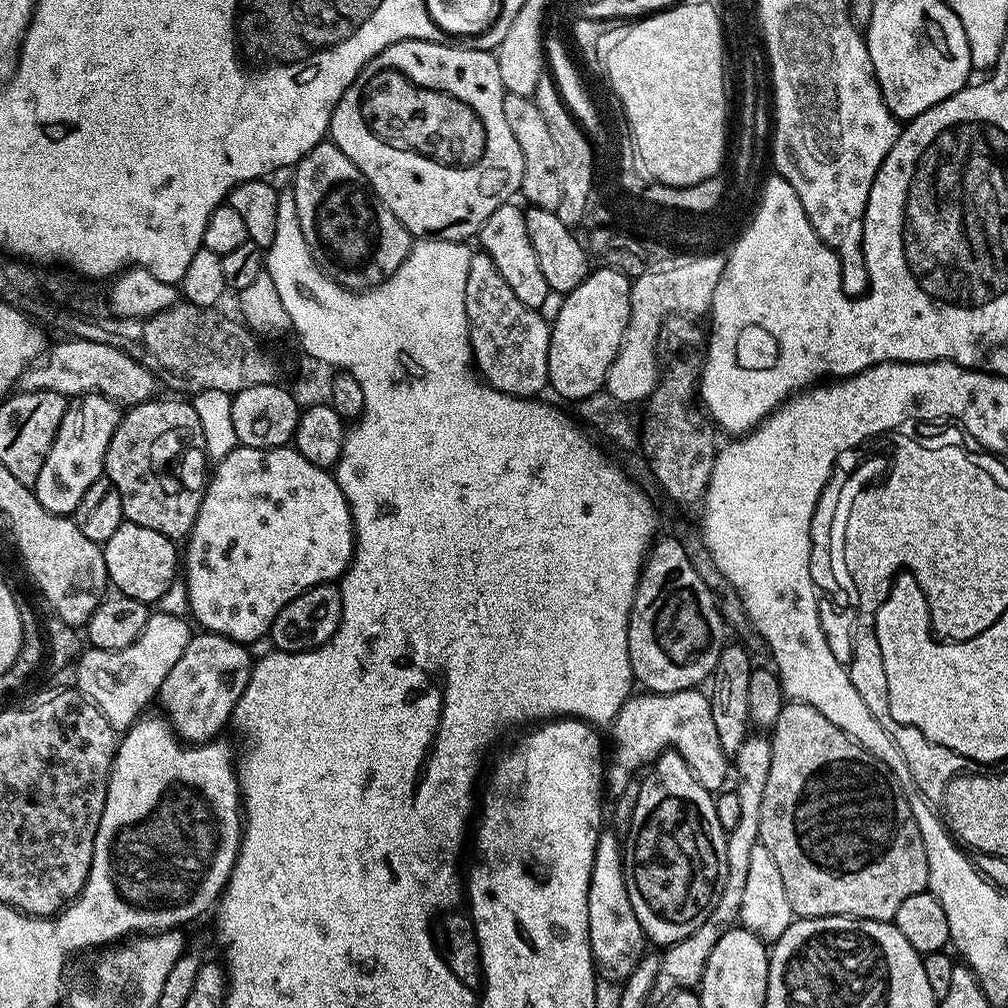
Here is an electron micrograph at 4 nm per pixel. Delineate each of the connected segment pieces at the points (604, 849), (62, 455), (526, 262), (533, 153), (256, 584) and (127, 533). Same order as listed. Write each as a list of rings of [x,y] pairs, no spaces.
[[[612,830],[601,831],[598,838],[592,877],[588,883],[588,925],[592,959],[599,975],[613,982],[627,980],[644,956],[646,937],[638,922],[638,914],[634,914],[634,906],[630,906],[630,894],[626,890],[622,840]]]
[[[96,392],[69,399],[66,414],[62,414],[62,422],[58,426],[58,434],[46,454],[46,462],[42,462],[42,470],[38,470],[34,485],[38,502],[42,502],[47,512],[71,517],[78,502],[82,502],[82,494],[86,494],[86,490],[90,490],[90,486],[105,475],[106,450],[114,430],[120,425],[121,415],[121,405]]]
[[[509,202],[498,206],[490,218],[481,226],[478,233],[479,247],[498,266],[498,274],[506,278],[506,283],[510,290],[514,290],[514,295],[518,297],[518,302],[526,306],[539,309],[542,306],[546,294],[550,290],[542,269],[538,267],[538,257],[534,255],[534,245],[530,242],[530,234],[526,230],[525,209],[519,208],[516,202]]]
[[[510,92],[504,97],[502,111],[510,131],[514,134],[514,142],[518,142],[518,150],[522,150],[522,182],[519,195],[525,196],[529,200],[527,203],[533,208],[545,208],[555,212],[564,197],[560,177],[560,159],[558,146],[550,135],[550,126],[546,123],[546,118],[542,118],[542,110],[538,110],[532,96]]]
[[[237,446],[226,458],[215,461],[213,470],[206,480],[204,497],[198,510],[198,518],[194,522],[192,531],[186,537],[188,549],[182,552],[182,579],[188,591],[188,608],[193,621],[197,620],[199,626],[205,632],[213,632],[219,636],[225,636],[231,640],[237,640],[239,644],[252,646],[255,640],[260,640],[269,635],[274,618],[286,602],[298,598],[307,588],[313,588],[319,584],[331,584],[339,581],[352,562],[354,555],[354,533],[352,530],[352,515],[348,509],[346,498],[338,486],[335,475],[331,471],[314,466],[298,454],[295,447],[283,448],[246,448]]]
[[[120,524],[105,544],[104,561],[108,571],[111,587],[119,595],[129,596],[149,606],[155,605],[170,590],[170,586],[178,579],[178,547],[177,541],[166,534],[158,534],[158,530],[146,530],[146,526]]]

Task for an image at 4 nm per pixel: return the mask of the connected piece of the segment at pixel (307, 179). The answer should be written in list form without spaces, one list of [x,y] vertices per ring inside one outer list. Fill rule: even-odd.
[[[321,142],[314,150],[310,150],[310,154],[301,158],[300,163],[295,165],[295,172],[290,191],[296,207],[296,222],[302,226],[306,246],[310,246],[317,264],[341,286],[353,290],[373,288],[390,279],[398,266],[406,262],[414,237],[377,198],[358,166],[354,166],[354,162],[350,162],[350,158],[346,158],[346,154],[342,154],[336,144]]]

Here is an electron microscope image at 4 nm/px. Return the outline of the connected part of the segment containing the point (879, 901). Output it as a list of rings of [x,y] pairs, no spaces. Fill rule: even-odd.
[[[795,702],[785,703],[777,722],[770,729],[772,753],[770,754],[770,778],[766,778],[766,794],[762,794],[762,818],[760,819],[760,843],[770,850],[778,871],[782,873],[782,882],[786,885],[786,898],[790,898],[793,913],[800,918],[813,916],[853,916],[855,920],[887,920],[895,921],[898,906],[902,906],[910,894],[918,894],[928,887],[928,863],[926,862],[926,846],[922,842],[922,834],[918,830],[918,822],[914,814],[910,814],[910,802],[906,802],[900,782],[881,760],[874,758],[857,740],[846,735],[826,714],[818,714],[818,710],[809,704]]]

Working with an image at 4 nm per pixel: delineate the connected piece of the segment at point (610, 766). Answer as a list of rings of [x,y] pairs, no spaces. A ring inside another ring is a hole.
[[[696,688],[681,692],[644,690],[639,694],[641,696],[629,695],[610,725],[612,748],[610,744],[610,759],[606,764],[607,791],[613,797],[619,796],[626,784],[640,772],[639,768],[647,769],[663,752],[671,750],[682,754],[707,792],[719,793],[727,785],[724,783],[730,780],[730,758],[722,750],[722,742],[718,742],[709,697]]]

